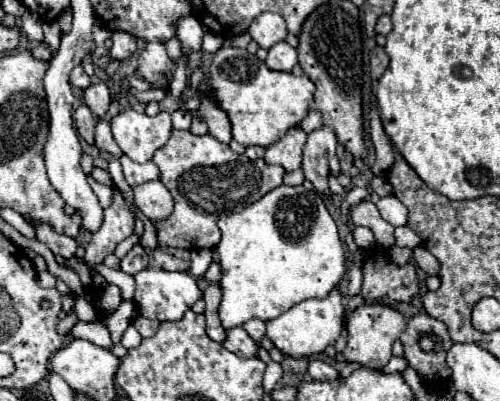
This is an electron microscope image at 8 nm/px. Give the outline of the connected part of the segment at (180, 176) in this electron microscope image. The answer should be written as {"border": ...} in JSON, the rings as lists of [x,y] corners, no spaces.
{"border":[[[173,130],[169,142],[155,152],[153,162],[161,172],[159,180],[173,194],[175,200],[171,216],[161,222],[153,222],[157,242],[161,246],[185,250],[217,246],[221,238],[217,220],[223,214],[239,212],[263,198],[269,190],[281,184],[281,178],[285,174],[281,166],[267,166],[263,160],[255,160],[253,166],[245,154],[233,154],[233,150],[227,144],[221,144],[209,134],[193,136],[191,132],[183,130]]]}

